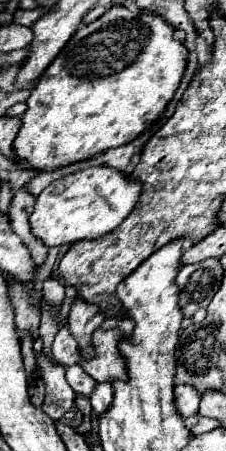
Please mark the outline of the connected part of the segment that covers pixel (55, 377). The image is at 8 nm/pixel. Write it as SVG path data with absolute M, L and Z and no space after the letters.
M43 354L37 356L37 364L41 366L43 382L47 388L45 402L41 408L49 418L61 420L61 416L65 416L71 410L75 400L75 394L65 380L65 370L61 364L53 364L51 360L47 360Z

